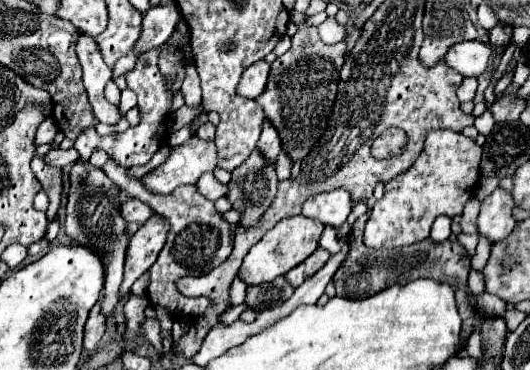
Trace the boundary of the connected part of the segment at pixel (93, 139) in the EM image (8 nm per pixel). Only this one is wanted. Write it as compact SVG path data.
M174 31L172 37L160 45L160 47L154 47L154 49L148 49L148 51L142 51L138 53L138 63L144 63L140 69L134 69L134 73L130 75L128 79L128 73L124 75L128 87L138 95L138 109L140 109L140 115L142 115L142 121L138 127L130 127L126 129L124 133L118 133L118 135L106 135L106 137L100 137L96 133L96 129L86 129L76 141L74 141L74 149L78 149L80 157L82 159L90 159L90 153L92 149L100 147L104 149L108 155L112 155L120 165L128 165L128 167L134 167L134 165L146 165L152 155L164 145L164 139L166 139L166 133L168 133L168 119L170 119L170 109L172 109L172 93L170 89L166 89L166 77L162 77L160 69L158 69L158 53L162 53L162 49L166 49L168 45L174 45L176 49L182 49L182 53L186 51L186 35L182 31Z

